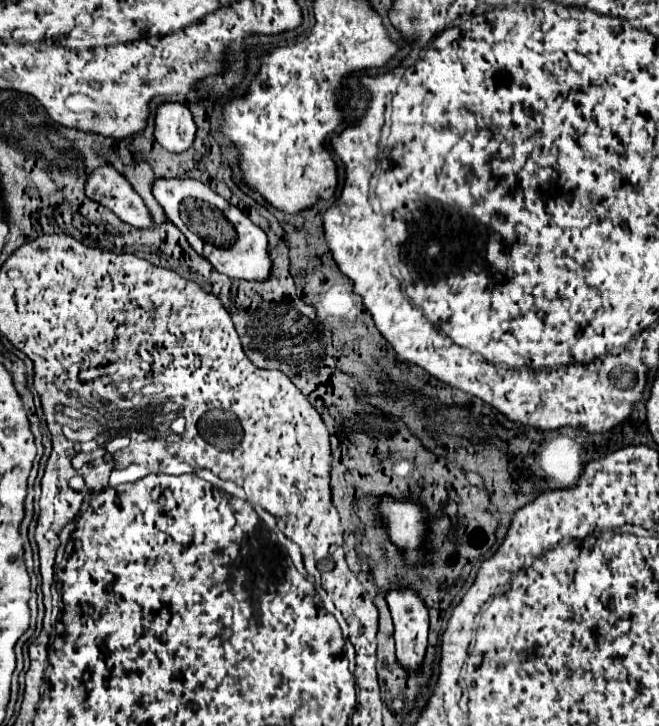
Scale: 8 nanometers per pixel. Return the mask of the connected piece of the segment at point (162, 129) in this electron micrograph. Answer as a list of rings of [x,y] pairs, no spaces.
[[[166,102],[156,112],[156,140],[168,152],[184,152],[196,140],[196,122],[192,112],[178,102]]]

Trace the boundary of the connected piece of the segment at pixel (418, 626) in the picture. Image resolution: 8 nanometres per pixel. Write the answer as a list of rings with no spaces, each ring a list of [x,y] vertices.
[[[410,588],[388,592],[388,608],[394,618],[398,664],[406,674],[420,672],[426,656],[428,610],[422,598]]]

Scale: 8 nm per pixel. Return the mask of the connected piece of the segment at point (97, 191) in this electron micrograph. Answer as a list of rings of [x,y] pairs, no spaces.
[[[110,166],[98,168],[88,176],[86,194],[136,230],[148,230],[154,226],[154,220],[148,214],[140,194]]]

